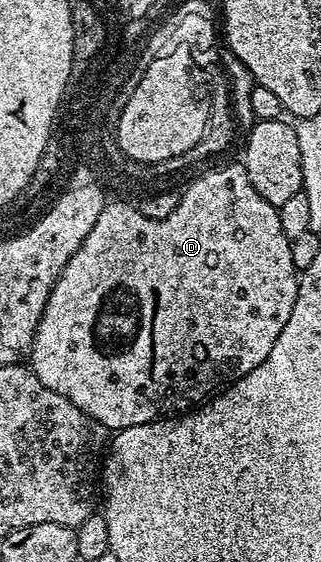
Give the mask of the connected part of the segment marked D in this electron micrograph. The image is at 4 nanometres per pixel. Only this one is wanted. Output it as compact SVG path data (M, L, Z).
M237 162L237 164L227 165L226 168L219 168L207 171L191 179L193 181L190 182L189 189L185 193L183 191L180 193L175 210L171 210L171 214L167 214L167 218L162 220L143 218L143 214L139 214L139 210L132 203L106 203L105 209L99 214L99 222L95 222L95 226L91 226L91 234L87 234L87 238L83 238L83 244L79 246L79 250L75 250L75 254L69 259L67 266L61 271L61 276L55 282L51 294L47 298L47 306L39 318L37 333L27 353L28 367L33 369L33 373L37 375L39 382L43 382L43 386L47 386L47 390L55 390L55 394L63 394L63 398L67 398L67 402L79 406L81 412L85 412L91 418L95 418L106 430L120 430L127 426L139 426L152 420L160 420L172 417L174 414L184 413L186 410L200 405L202 401L212 397L218 390L235 383L239 378L243 378L247 374L251 374L251 370L255 370L255 366L259 366L259 362L263 362L267 358L267 354L271 354L271 346L275 346L275 338L279 338L283 326L287 326L287 318L291 318L291 306L295 306L295 298L297 297L299 273L295 262L291 262L290 240L287 238L287 234L283 234L283 225L279 222L279 214L277 213L278 205L264 200L259 194L259 190L255 190L255 186L251 186L251 178L247 174L244 163Z

